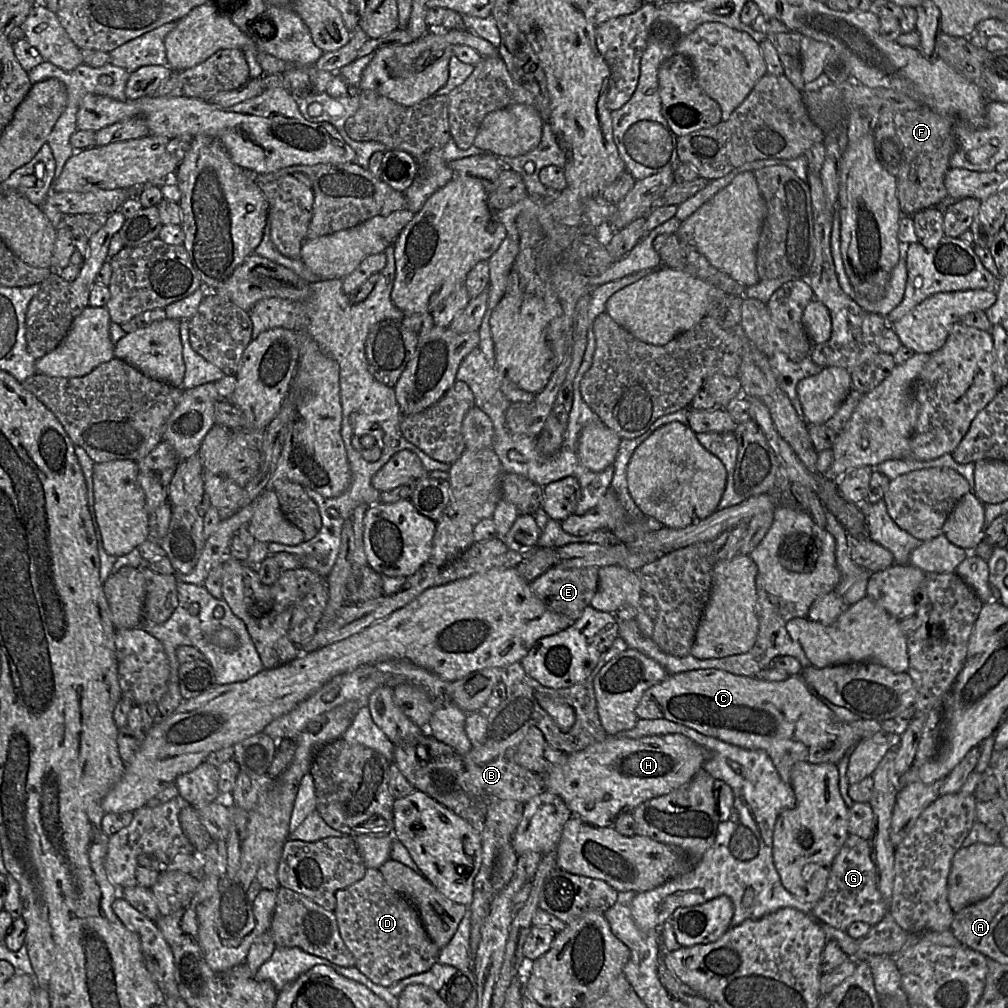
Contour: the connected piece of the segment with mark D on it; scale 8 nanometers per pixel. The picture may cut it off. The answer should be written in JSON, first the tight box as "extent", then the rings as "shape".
{"extent":[333,867,440,986],"shape":[[[367,867],[365,876],[335,894],[336,907],[333,910],[340,935],[351,951],[354,967],[368,977],[373,983],[381,986],[392,986],[412,975],[424,973],[438,962],[440,947],[426,933],[415,907],[407,898],[396,892],[383,878],[377,869]]]}

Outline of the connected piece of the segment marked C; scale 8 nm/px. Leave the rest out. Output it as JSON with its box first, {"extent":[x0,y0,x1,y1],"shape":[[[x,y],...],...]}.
{"extent":[636,669,882,783],"shape":[[[719,669],[668,674],[666,679],[643,693],[636,714],[640,719],[667,719],[741,748],[763,750],[786,783],[790,782],[790,770],[794,763],[805,761],[812,764],[838,764],[848,749],[882,731],[877,720],[860,718],[853,722],[841,721],[799,676],[790,676],[783,681],[767,681]]]}

